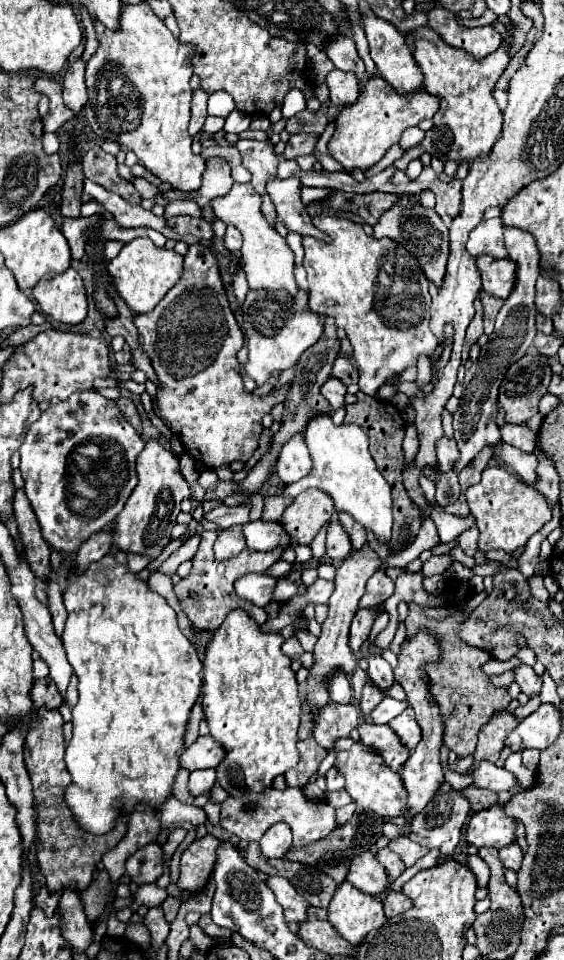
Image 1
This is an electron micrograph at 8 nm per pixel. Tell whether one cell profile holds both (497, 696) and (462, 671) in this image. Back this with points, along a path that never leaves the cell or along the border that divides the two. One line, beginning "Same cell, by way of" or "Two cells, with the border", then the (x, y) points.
Same cell, by way of (475, 690)

